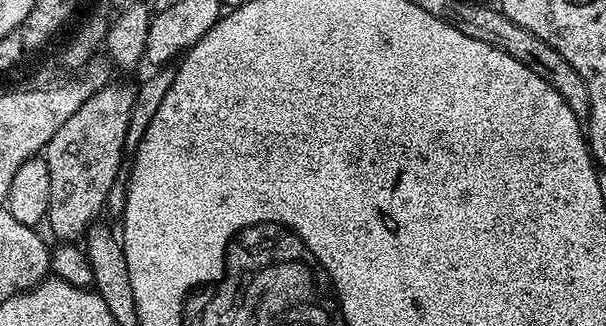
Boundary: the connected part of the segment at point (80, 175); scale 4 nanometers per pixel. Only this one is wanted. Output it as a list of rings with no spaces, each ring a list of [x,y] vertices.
[[[117,81],[110,82],[108,87],[99,89],[99,93],[87,97],[87,101],[83,101],[83,105],[79,105],[79,109],[75,109],[75,113],[71,113],[71,117],[67,117],[63,125],[59,125],[59,131],[45,147],[43,157],[47,161],[47,173],[51,173],[51,201],[47,224],[53,230],[54,240],[80,240],[93,226],[95,218],[102,214],[107,193],[111,193],[111,185],[119,182],[120,175],[117,174],[121,171],[121,155],[126,154],[125,138],[127,125],[131,121],[134,94],[132,86],[120,87]]]

